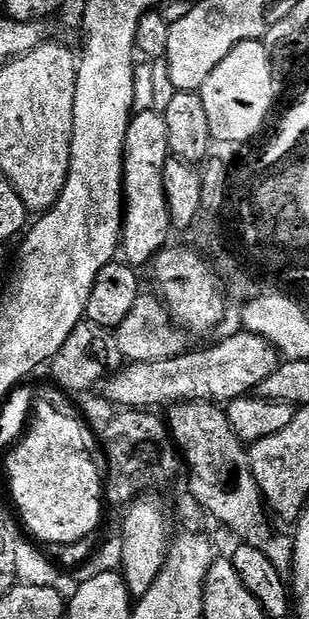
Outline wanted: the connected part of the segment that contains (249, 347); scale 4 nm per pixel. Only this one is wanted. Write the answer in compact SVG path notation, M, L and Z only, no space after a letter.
M246 331L231 333L212 349L195 349L160 361L132 361L102 382L103 397L123 409L146 409L170 403L210 401L226 403L254 394L281 363L279 352L263 337Z

